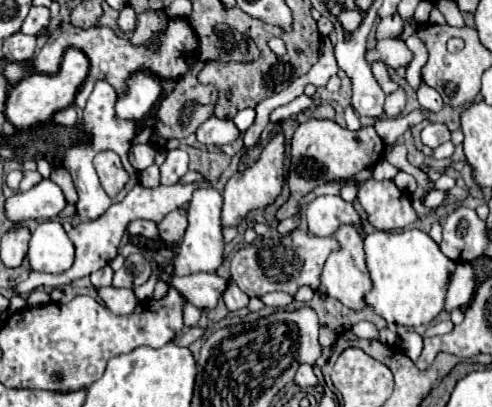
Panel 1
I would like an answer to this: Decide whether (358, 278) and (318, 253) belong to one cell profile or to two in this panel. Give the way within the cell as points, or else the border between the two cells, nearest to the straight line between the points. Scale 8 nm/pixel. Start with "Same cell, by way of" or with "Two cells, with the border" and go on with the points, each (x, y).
Two cells, with the border (321, 287), (320, 276), (322, 273), (322, 268), (324, 267), (324, 264), (326, 263), (328, 256), (334, 250), (337, 250), (337, 242), (332, 237)

